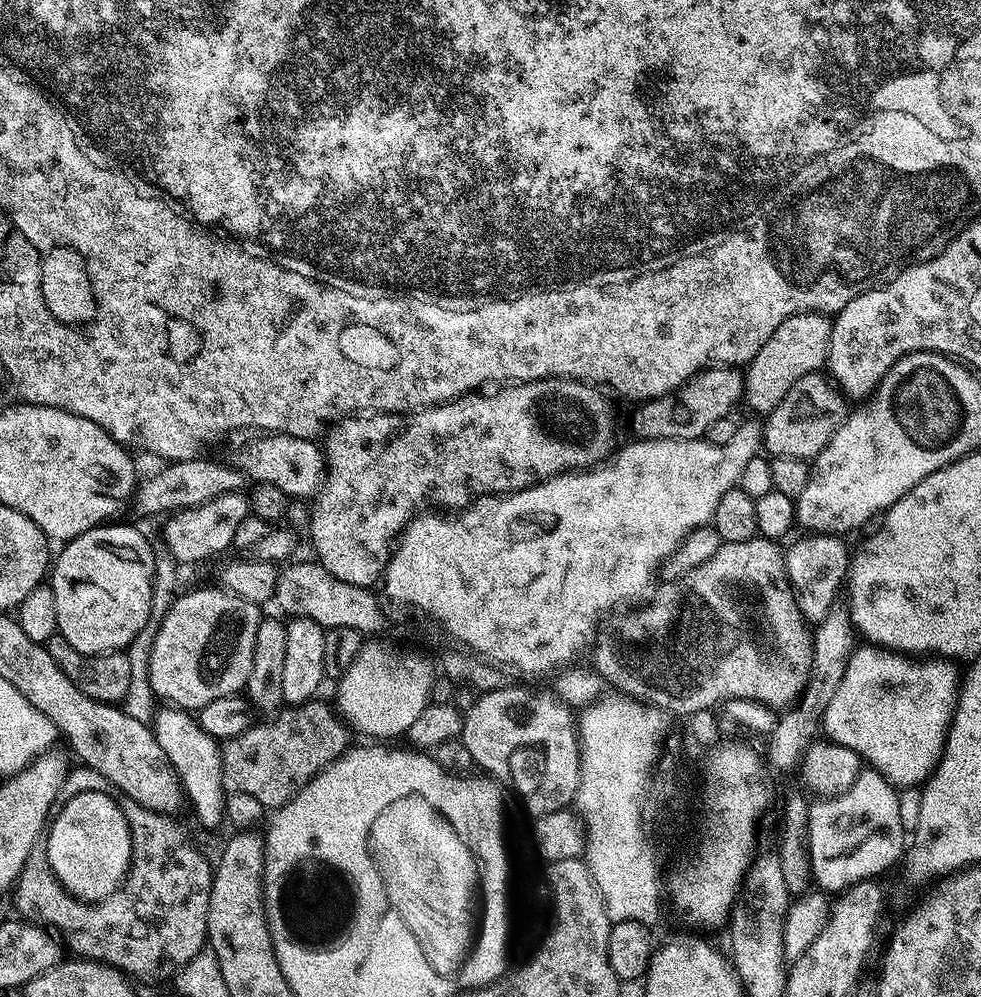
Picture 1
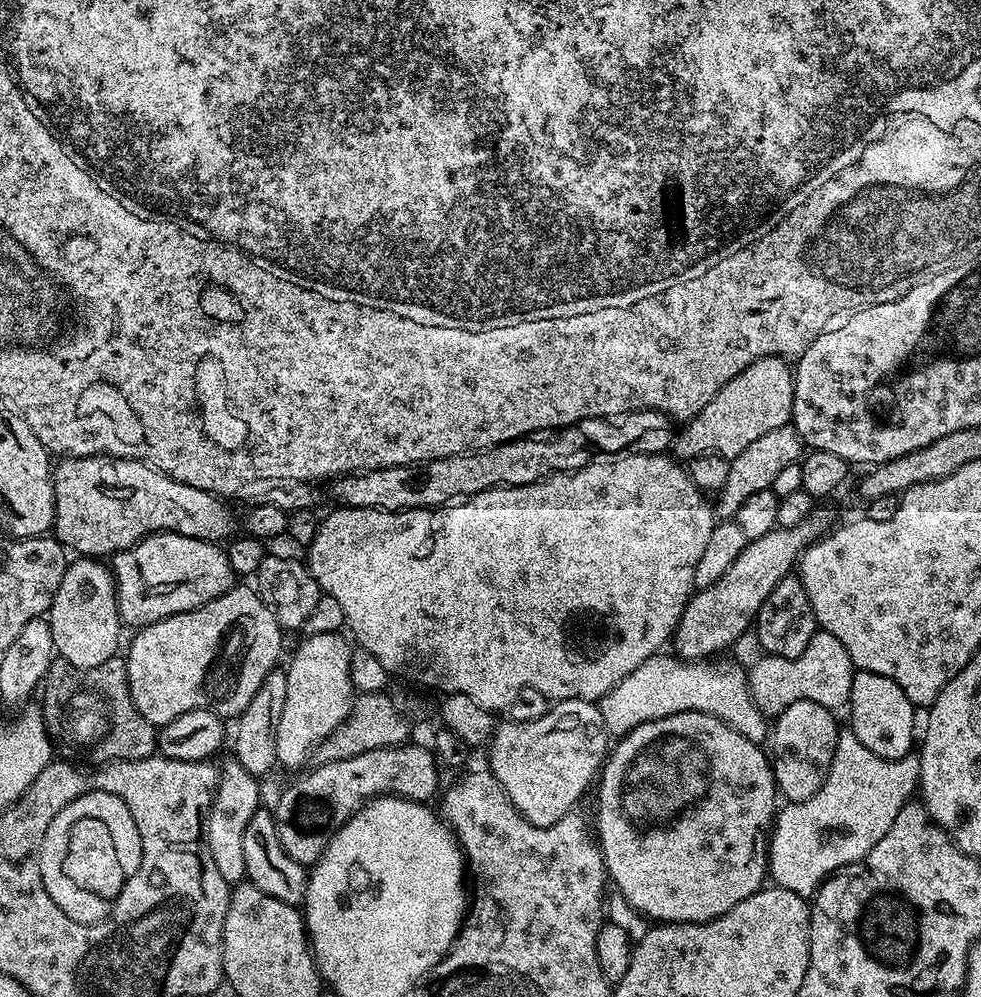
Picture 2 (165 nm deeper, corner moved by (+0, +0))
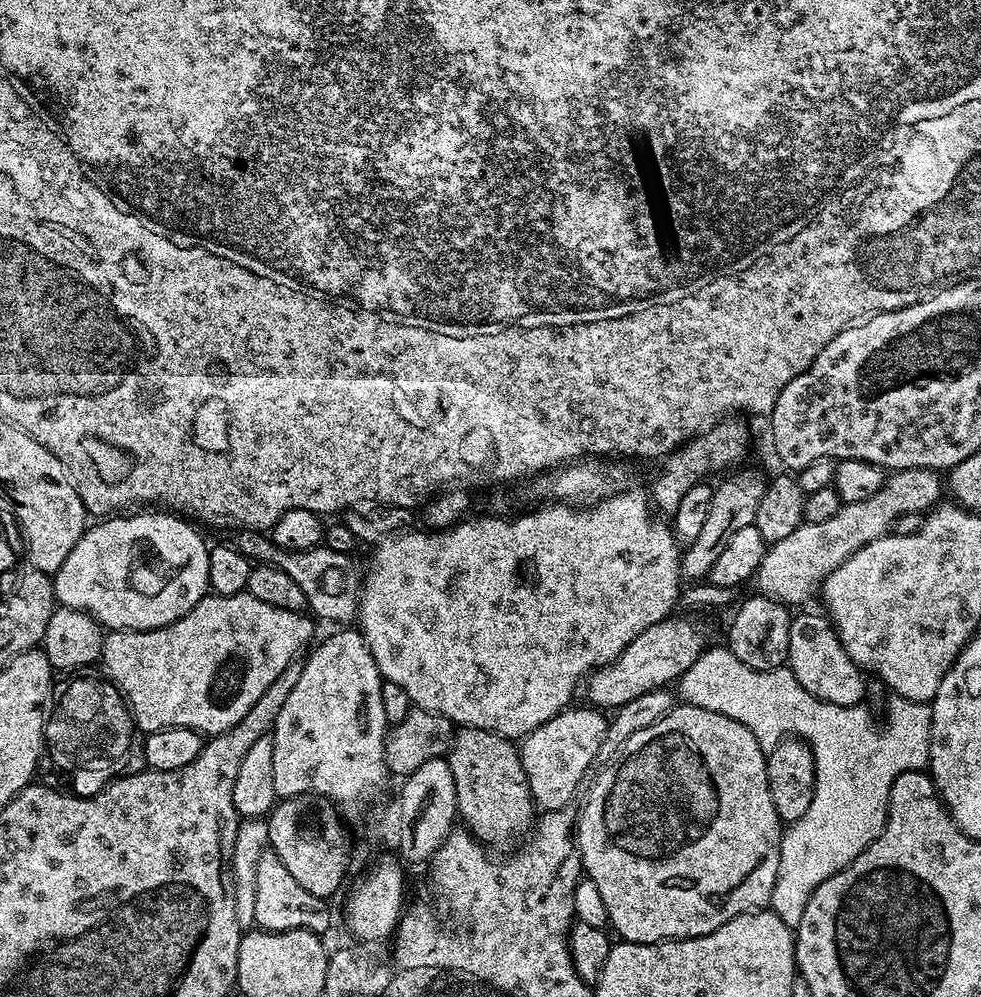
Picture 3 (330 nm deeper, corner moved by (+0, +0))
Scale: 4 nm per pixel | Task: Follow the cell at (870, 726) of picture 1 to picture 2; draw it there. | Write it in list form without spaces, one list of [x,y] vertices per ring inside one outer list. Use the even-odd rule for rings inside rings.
[[[799,700],[786,706],[786,710],[775,717],[770,728],[770,763],[772,771],[776,773],[779,795],[785,801],[806,800],[824,785],[824,779],[828,777],[828,767],[834,758],[836,740],[841,733],[832,716],[835,716],[833,709],[818,706],[818,702]]]

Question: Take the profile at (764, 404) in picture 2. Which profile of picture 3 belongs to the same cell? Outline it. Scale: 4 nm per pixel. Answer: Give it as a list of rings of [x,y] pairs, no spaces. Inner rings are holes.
[[[725,418],[715,424],[707,432],[692,437],[687,444],[663,457],[664,469],[660,477],[652,484],[650,500],[657,513],[671,514],[678,510],[678,502],[682,502],[682,494],[690,490],[690,486],[701,483],[711,472],[724,468],[727,464],[736,464],[748,452],[748,428],[740,418]]]

